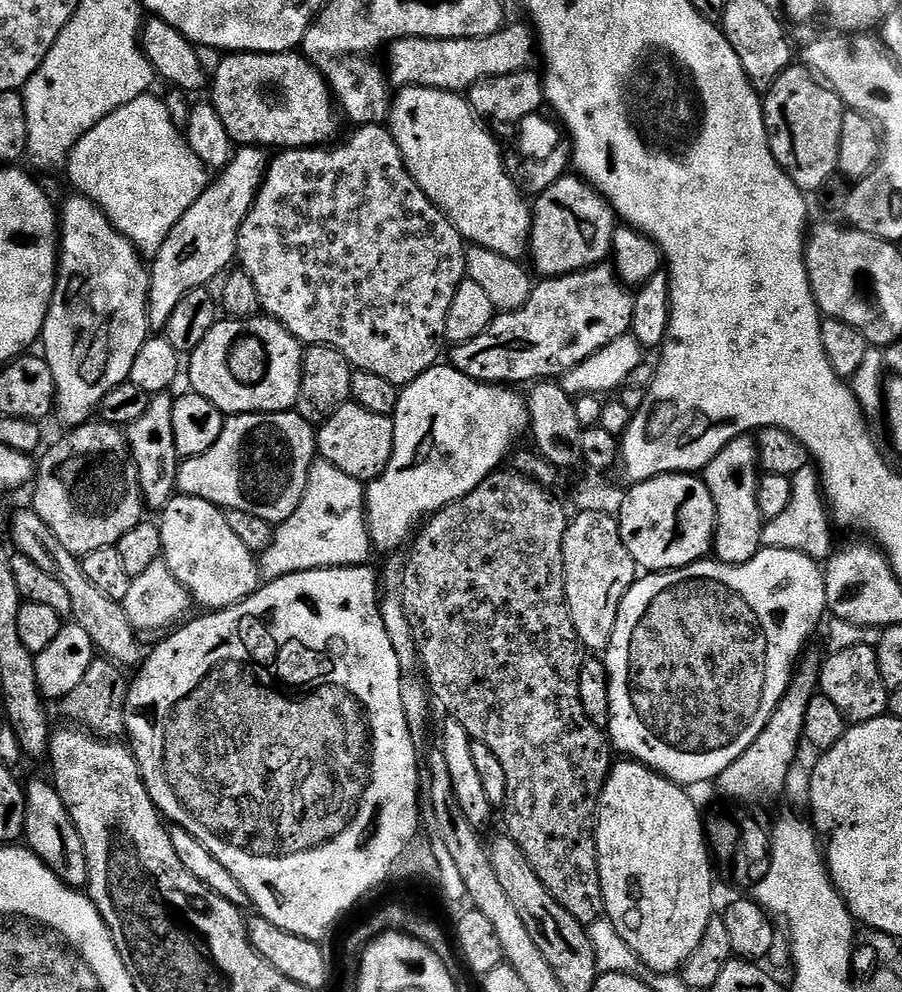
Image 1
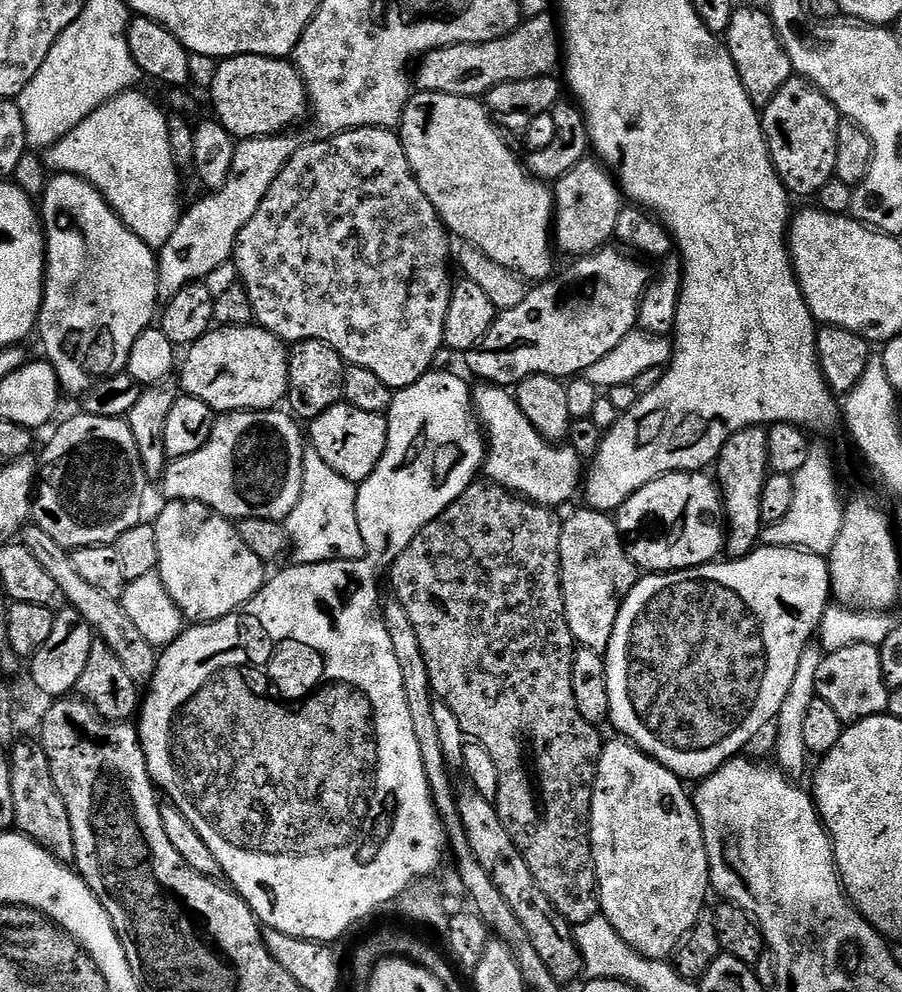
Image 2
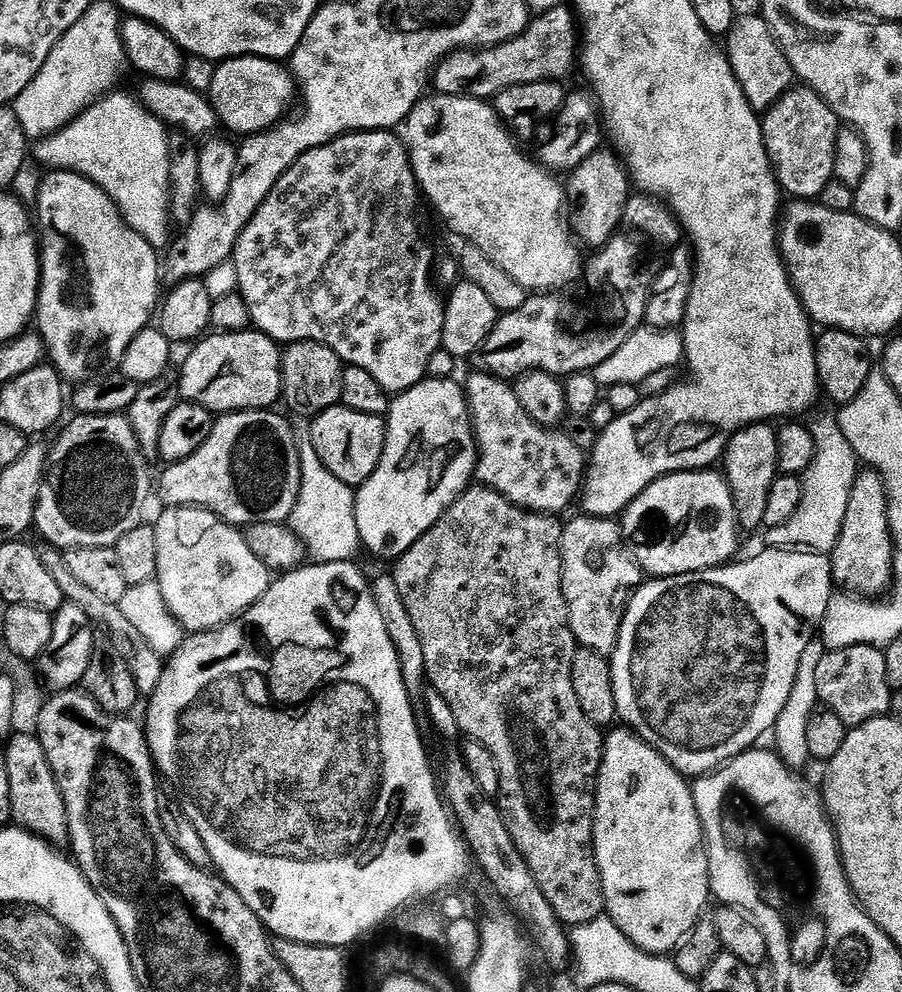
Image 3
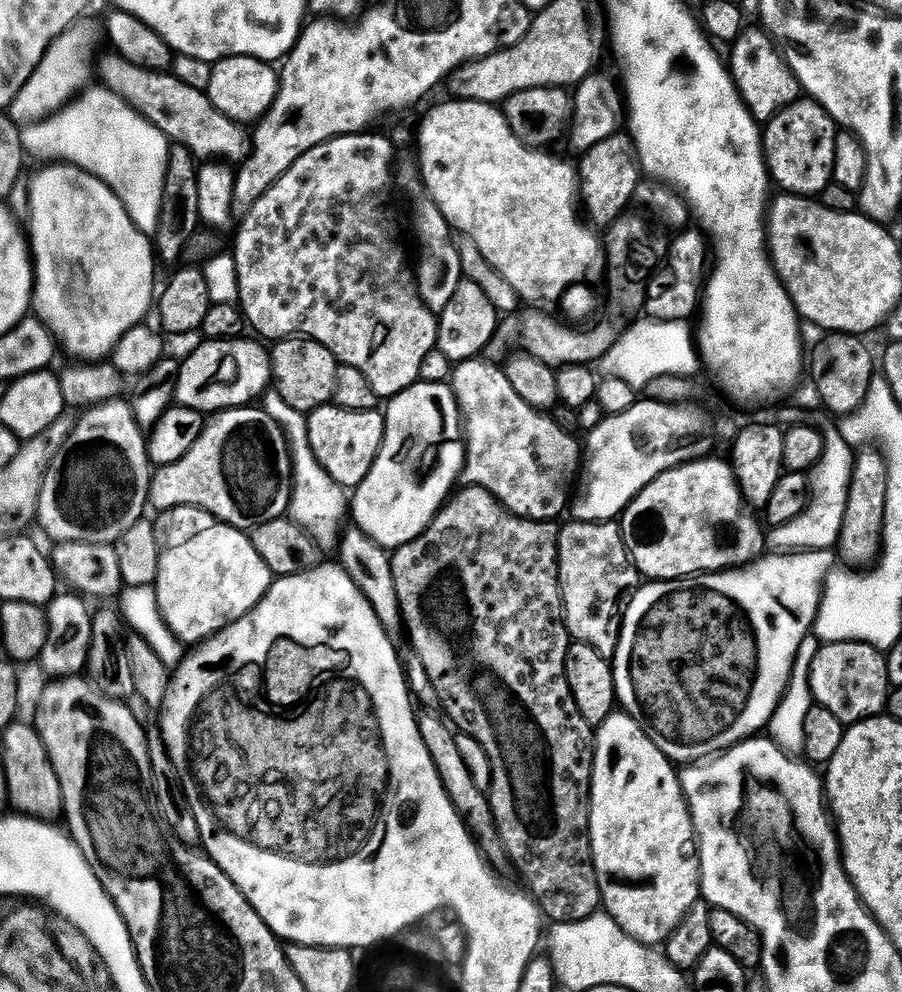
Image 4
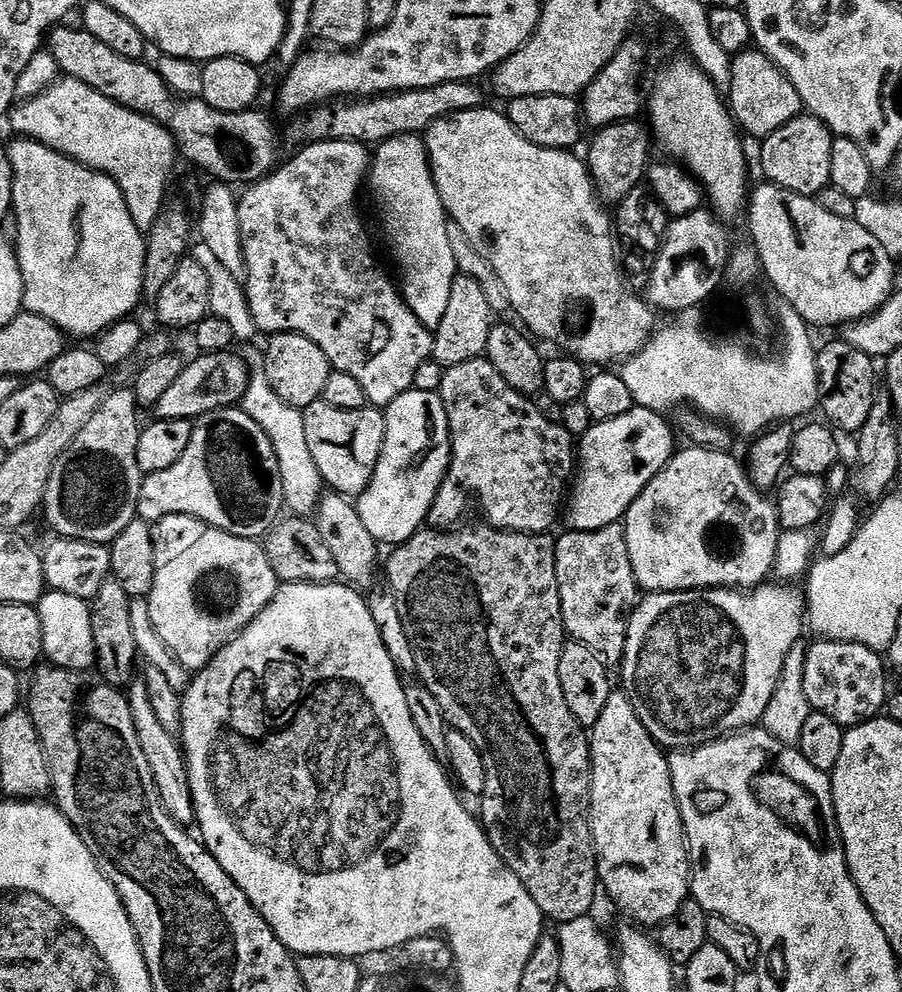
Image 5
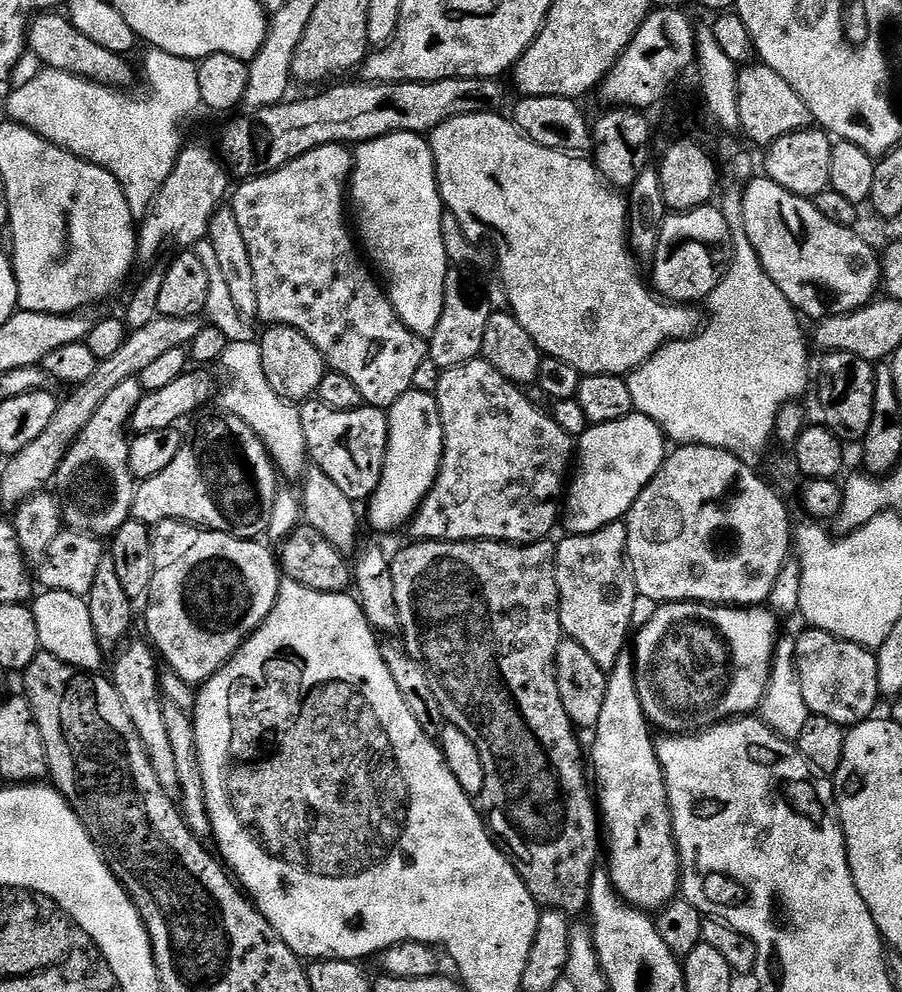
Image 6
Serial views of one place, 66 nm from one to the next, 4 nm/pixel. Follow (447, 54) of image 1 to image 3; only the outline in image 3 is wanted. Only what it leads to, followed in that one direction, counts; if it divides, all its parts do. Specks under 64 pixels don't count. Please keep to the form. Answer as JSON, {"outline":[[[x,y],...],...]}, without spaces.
{"outline":[[[557,6],[533,15],[526,30],[518,38],[504,44],[479,50],[461,50],[437,65],[435,91],[442,96],[470,96],[474,100],[491,101],[502,90],[526,86],[543,80],[563,81],[578,64],[578,20],[571,7]]]}

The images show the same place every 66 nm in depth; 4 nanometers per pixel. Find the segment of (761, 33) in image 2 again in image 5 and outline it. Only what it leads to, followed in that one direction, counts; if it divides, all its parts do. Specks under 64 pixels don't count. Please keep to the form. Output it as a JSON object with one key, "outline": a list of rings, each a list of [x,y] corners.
{"outline":[[[759,50],[740,52],[732,57],[732,86],[727,89],[726,96],[737,125],[747,135],[749,132],[757,138],[774,134],[774,130],[786,126],[786,122],[805,111],[798,90],[794,90],[794,82],[790,82],[787,74]]]}

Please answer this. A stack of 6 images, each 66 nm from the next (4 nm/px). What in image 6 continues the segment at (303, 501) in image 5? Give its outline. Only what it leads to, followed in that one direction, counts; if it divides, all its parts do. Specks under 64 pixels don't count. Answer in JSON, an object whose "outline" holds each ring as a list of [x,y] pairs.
{"outline":[[[233,339],[226,346],[219,367],[224,367],[228,381],[220,392],[220,404],[225,413],[242,418],[246,426],[254,430],[264,449],[272,458],[273,465],[279,475],[293,482],[303,477],[306,463],[309,461],[306,434],[302,434],[302,418],[300,409],[291,400],[284,400],[274,390],[270,390],[270,382],[266,382],[266,374],[262,371],[262,354],[259,343],[248,340]]]}

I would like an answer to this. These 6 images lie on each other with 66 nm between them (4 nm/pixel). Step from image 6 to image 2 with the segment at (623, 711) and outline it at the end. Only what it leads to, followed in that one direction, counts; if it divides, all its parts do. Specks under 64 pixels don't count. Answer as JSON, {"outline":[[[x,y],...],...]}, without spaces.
{"outline":[[[615,738],[603,745],[596,781],[592,787],[592,857],[596,863],[596,887],[600,889],[600,911],[605,920],[618,930],[618,934],[634,950],[638,950],[651,960],[668,960],[684,943],[692,929],[696,927],[702,913],[705,911],[704,899],[710,896],[710,881],[708,878],[708,848],[704,844],[704,831],[700,825],[700,815],[696,812],[696,805],[690,792],[684,789],[685,781],[681,777],[662,766],[653,756],[648,756],[637,748],[631,740]]]}

